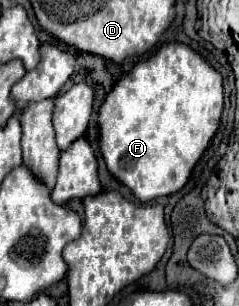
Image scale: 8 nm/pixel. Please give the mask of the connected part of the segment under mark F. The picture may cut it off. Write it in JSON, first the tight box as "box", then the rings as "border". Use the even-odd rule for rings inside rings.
{"box":[99,44,223,202],"border":[[[185,44],[161,46],[155,56],[135,64],[129,74],[117,80],[99,108],[99,144],[107,170],[141,202],[153,202],[179,192],[217,134],[223,106],[223,78],[217,70]]]}

